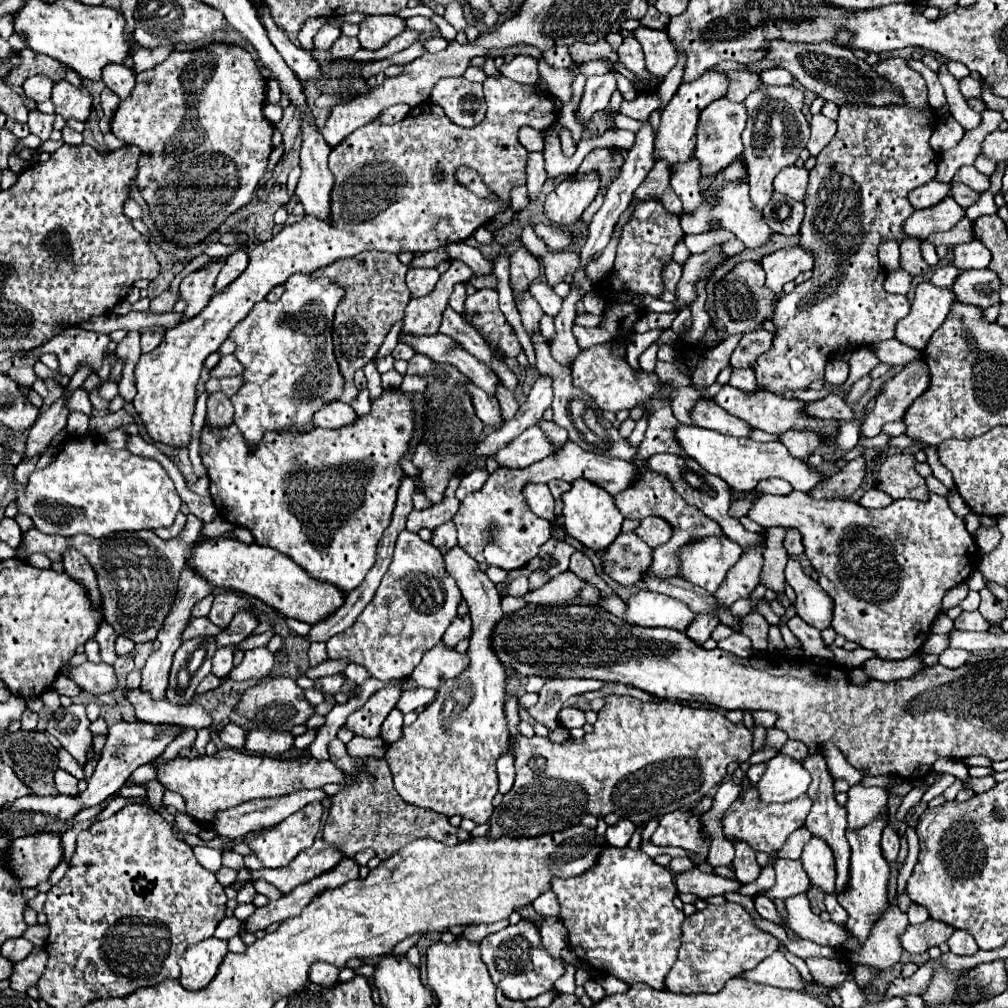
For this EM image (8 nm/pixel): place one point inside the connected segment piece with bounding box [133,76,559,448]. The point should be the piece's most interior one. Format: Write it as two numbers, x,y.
395,190

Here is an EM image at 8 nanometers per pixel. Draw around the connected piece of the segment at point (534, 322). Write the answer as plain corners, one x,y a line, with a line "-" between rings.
527,290
525,294
521,294
521,296
517,296
517,298
515,298
515,304
517,304
517,310
519,310
519,314
521,314
521,320
523,320
525,330
527,330
529,334
533,334
535,330
539,330
539,320
541,320
541,316
543,316
543,310
541,310
541,306
531,298
529,290

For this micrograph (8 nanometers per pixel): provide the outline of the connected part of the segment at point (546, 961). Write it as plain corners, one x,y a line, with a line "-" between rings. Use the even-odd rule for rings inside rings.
521,920
517,926
507,926
495,934
481,940
481,958
493,978
501,988
503,996
511,1000
529,1000
543,992
553,990
553,984
565,972
565,962
555,960
541,942
537,926
529,920

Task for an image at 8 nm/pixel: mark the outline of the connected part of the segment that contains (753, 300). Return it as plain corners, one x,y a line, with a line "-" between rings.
757,262
737,264
717,286
715,286
715,306
717,316
725,324
727,334
743,334
759,330
765,320
771,318
777,296
765,288
765,272

